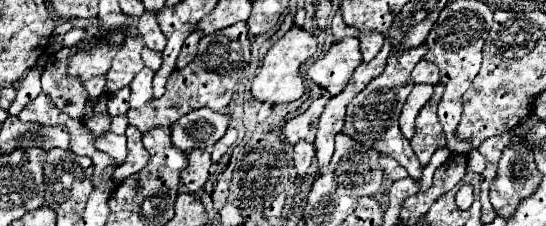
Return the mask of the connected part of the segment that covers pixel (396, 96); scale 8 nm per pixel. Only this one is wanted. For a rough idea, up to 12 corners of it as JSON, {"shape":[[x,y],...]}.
{"shape":[[426,44],[392,50],[346,110],[346,134],[422,178],[398,128]]}

